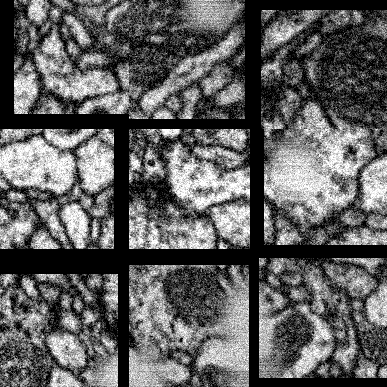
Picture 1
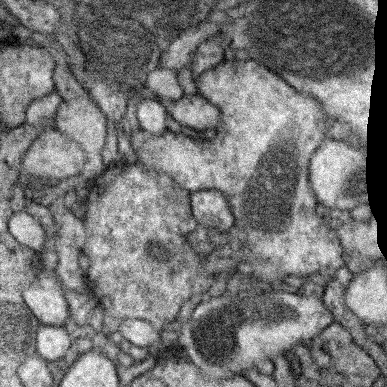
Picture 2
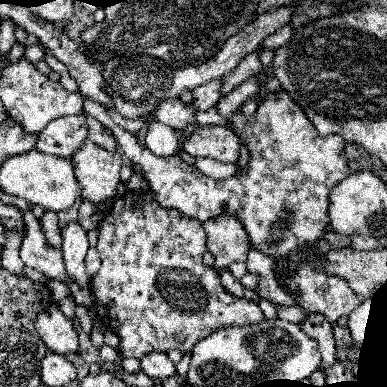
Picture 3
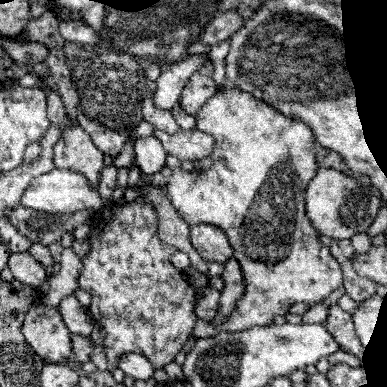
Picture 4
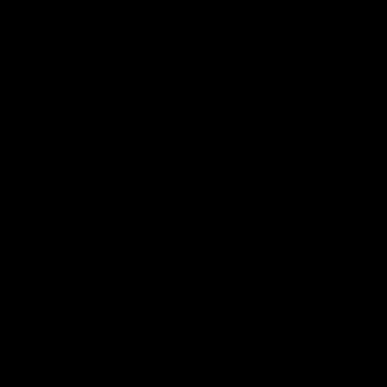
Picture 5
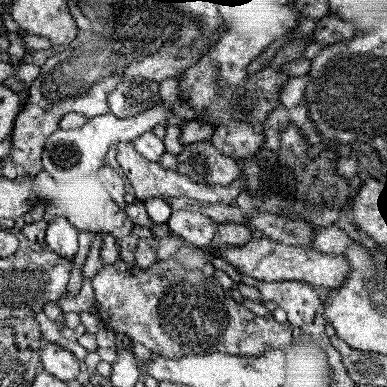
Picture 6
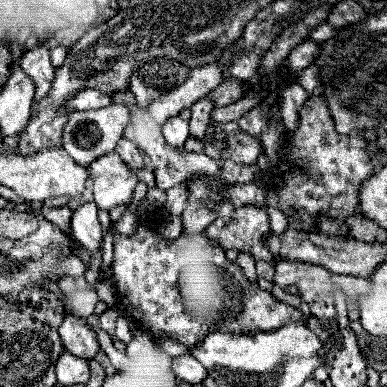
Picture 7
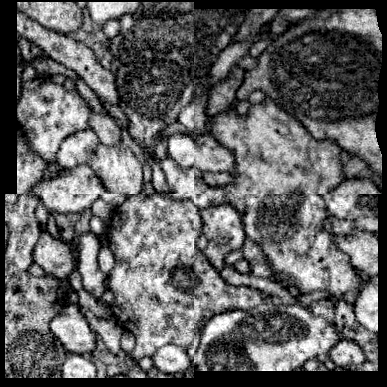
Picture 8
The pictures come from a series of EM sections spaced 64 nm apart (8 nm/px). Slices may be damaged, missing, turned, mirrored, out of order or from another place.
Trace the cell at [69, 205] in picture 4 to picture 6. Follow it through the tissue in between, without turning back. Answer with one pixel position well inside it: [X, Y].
[0, 198]

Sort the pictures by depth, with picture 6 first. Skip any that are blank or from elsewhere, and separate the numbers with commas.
6, 7, 1, 3, 8, 2, 4

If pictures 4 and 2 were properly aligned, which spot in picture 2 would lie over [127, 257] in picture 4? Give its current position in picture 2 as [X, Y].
[126, 221]

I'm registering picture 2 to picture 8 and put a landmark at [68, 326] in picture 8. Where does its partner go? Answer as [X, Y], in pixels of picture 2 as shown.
[43, 299]

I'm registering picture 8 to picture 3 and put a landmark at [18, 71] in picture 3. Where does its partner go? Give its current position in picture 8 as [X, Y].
[34, 87]

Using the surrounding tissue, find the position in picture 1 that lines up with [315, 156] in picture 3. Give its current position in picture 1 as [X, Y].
[338, 137]

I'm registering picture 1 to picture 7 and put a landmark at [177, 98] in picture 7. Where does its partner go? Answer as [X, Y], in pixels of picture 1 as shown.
[163, 88]

